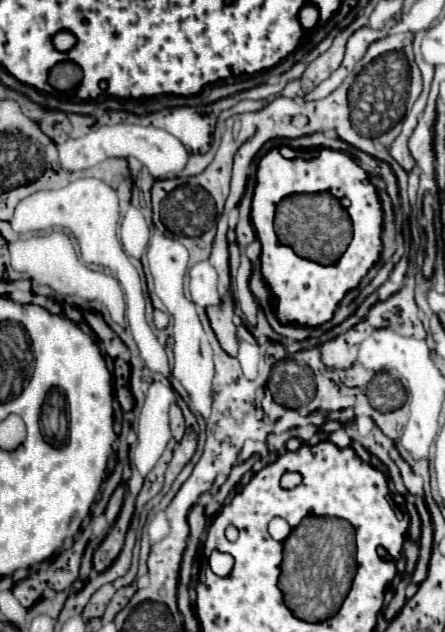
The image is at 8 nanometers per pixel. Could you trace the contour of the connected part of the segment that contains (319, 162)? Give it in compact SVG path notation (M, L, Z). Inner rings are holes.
M323 148L315 160L287 160L279 150L265 154L257 166L257 184L251 202L251 222L261 242L261 276L273 294L273 308L281 324L297 324L317 328L333 318L339 300L347 292L357 288L367 270L377 262L381 252L381 222L383 212L375 186L369 182L365 170L361 170L347 154ZM329 192L335 198L347 198L351 202L349 216L353 220L353 240L337 264L321 266L311 260L299 258L289 246L281 246L273 232L273 210L291 194L317 194Z

